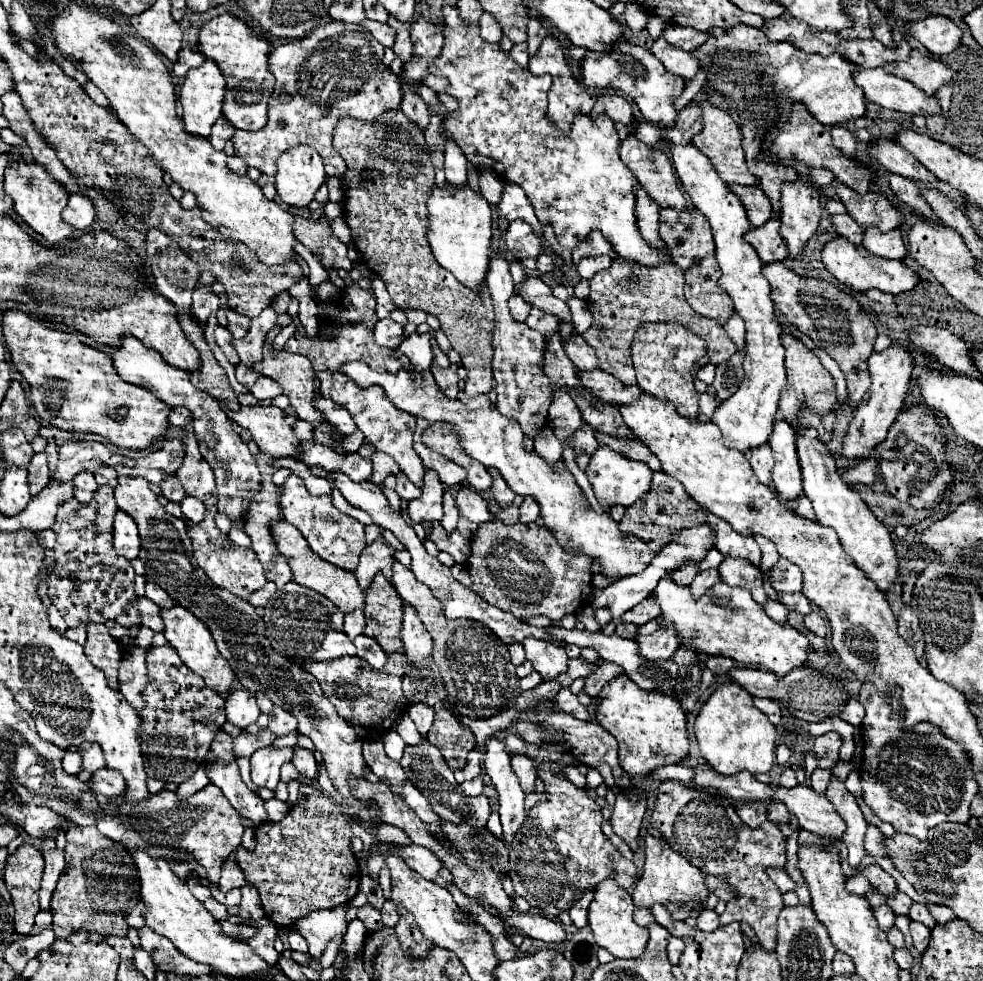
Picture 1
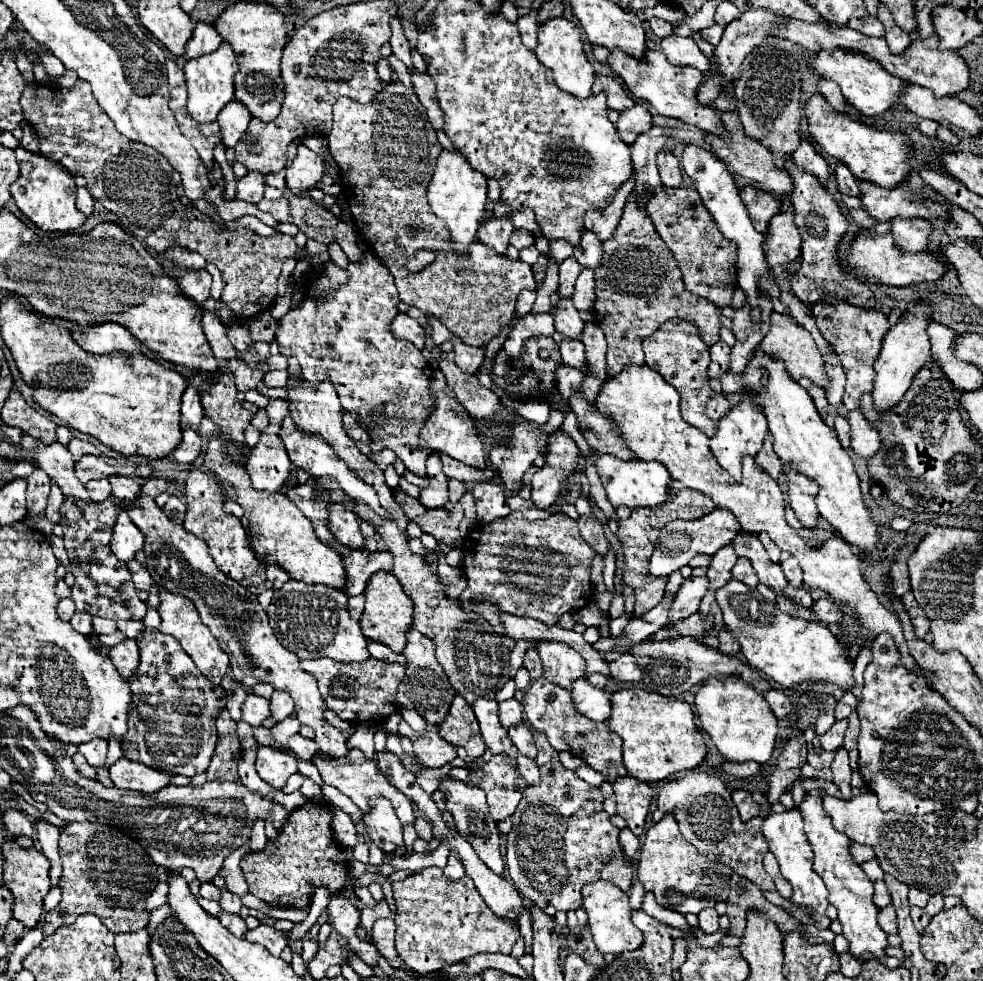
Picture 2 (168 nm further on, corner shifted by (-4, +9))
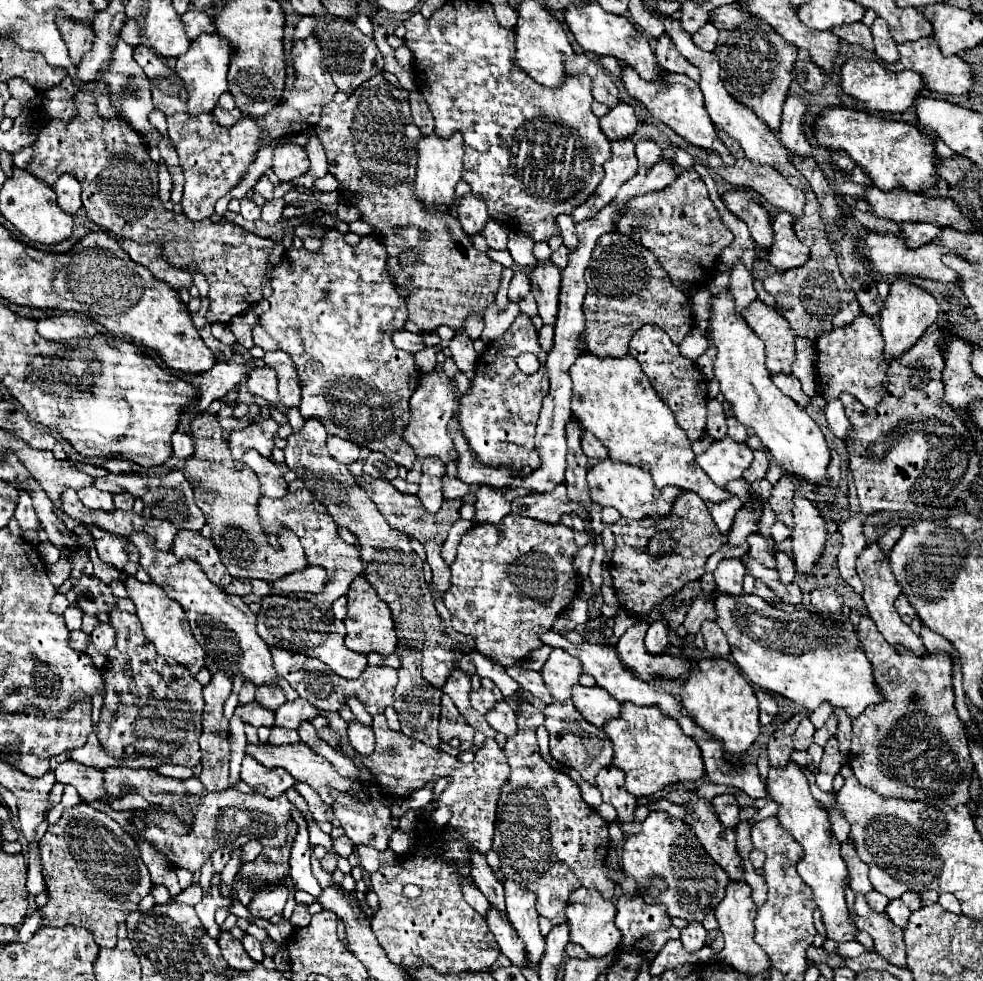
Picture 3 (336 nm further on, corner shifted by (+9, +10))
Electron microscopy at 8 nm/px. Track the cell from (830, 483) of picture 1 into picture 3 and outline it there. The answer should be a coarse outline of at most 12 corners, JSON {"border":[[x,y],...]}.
{"border":[[729,289],[709,299],[715,379],[785,473],[817,487],[815,421],[771,381]]}

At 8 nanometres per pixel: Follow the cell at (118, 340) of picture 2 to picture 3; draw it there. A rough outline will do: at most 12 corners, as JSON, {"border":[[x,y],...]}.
{"border":[[79,315],[39,319],[49,341],[93,337],[95,327]]}

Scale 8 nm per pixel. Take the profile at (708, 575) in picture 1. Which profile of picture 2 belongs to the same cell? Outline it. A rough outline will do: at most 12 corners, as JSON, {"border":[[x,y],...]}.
{"border":[[686,578],[676,594],[670,624],[694,614],[708,578]]}

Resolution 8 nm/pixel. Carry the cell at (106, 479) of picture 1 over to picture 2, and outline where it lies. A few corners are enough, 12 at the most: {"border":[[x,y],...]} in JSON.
{"border":[[108,476],[112,494],[122,500],[134,500],[140,494],[136,478]]}

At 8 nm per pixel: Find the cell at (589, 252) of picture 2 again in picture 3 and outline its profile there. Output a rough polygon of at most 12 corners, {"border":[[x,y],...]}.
{"border":[[559,215],[563,243],[573,251],[577,247],[575,223],[571,215]]}

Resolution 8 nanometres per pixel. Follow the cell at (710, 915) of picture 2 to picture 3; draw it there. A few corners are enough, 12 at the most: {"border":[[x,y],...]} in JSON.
{"border":[[699,923],[681,929],[681,943],[691,953],[705,947],[707,931]]}

